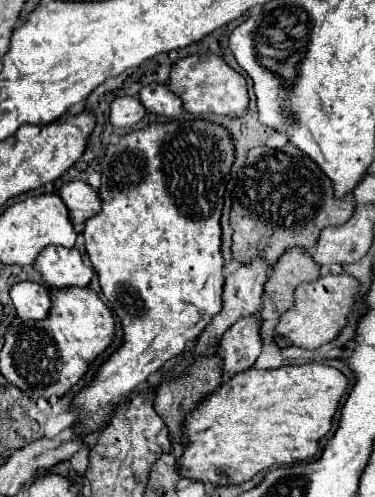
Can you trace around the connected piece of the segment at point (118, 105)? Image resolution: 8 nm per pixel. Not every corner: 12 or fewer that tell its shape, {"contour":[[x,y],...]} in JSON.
{"contour":[[116,97],[110,105],[114,127],[140,123],[146,109],[136,97]]}

